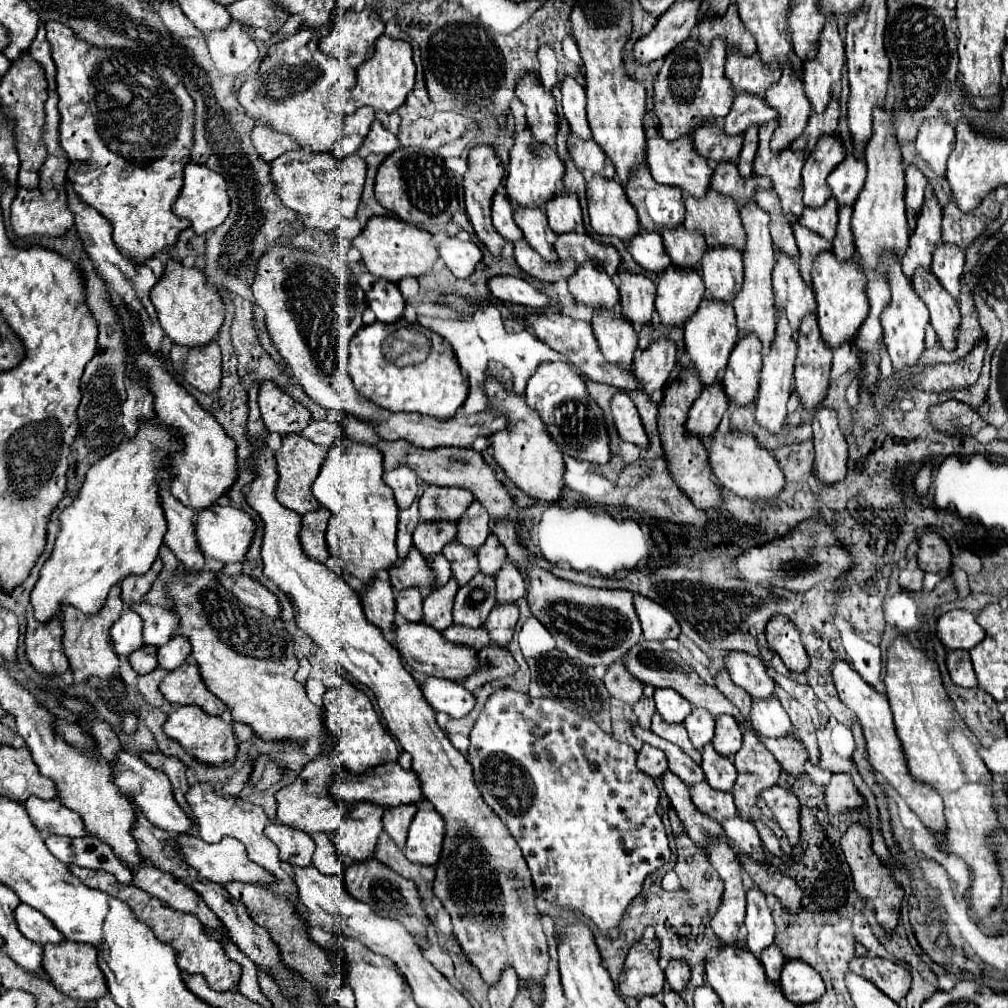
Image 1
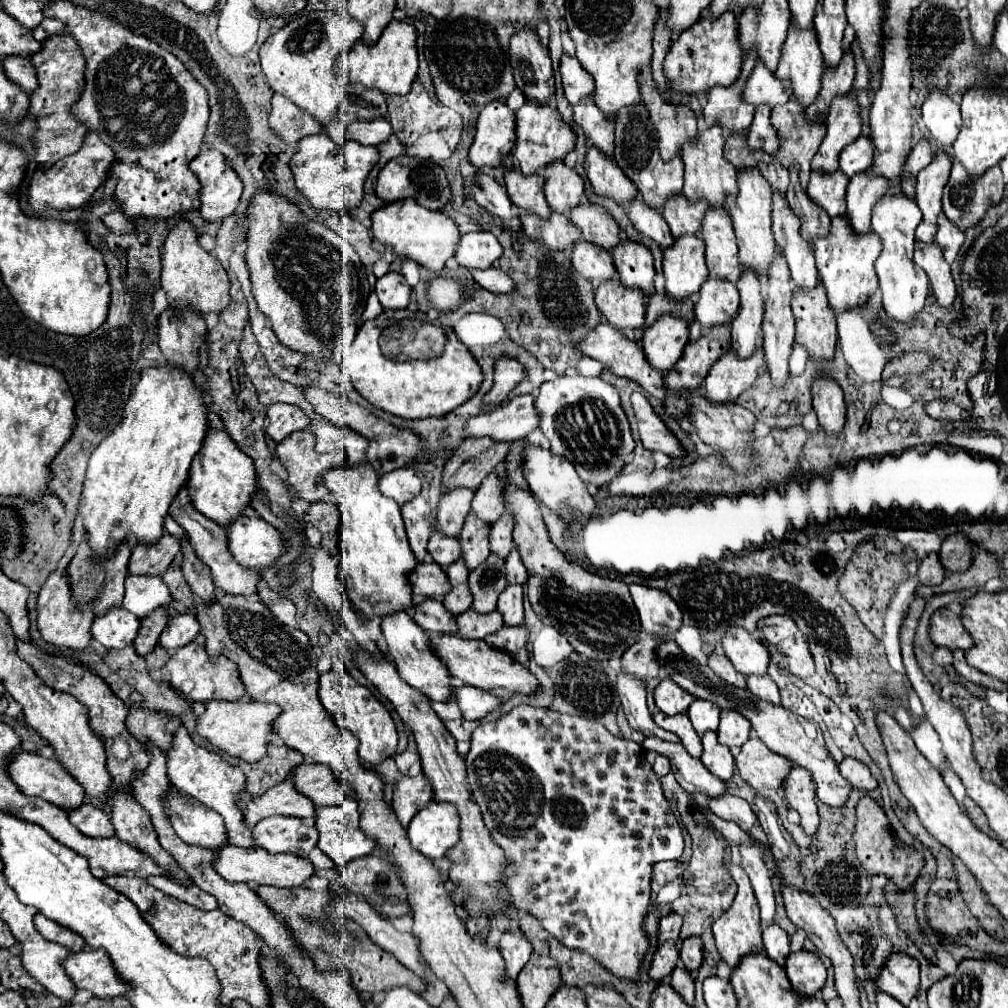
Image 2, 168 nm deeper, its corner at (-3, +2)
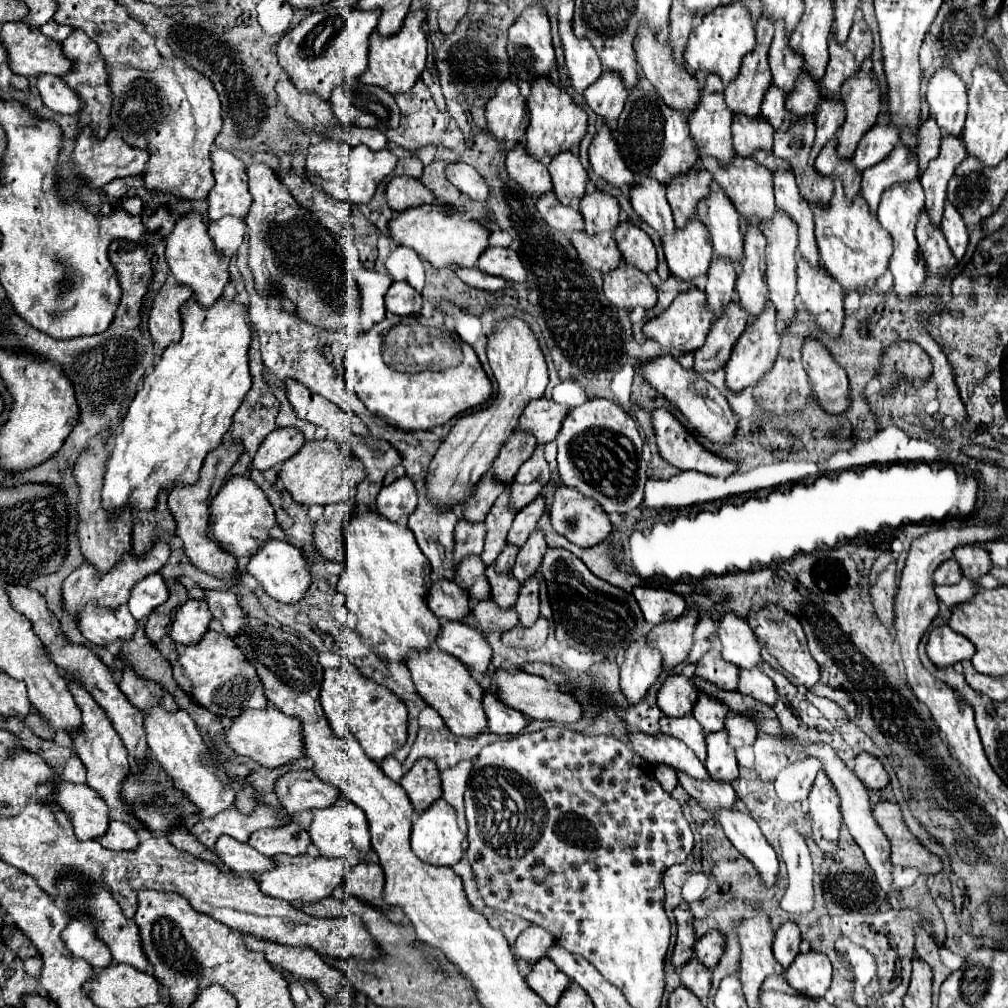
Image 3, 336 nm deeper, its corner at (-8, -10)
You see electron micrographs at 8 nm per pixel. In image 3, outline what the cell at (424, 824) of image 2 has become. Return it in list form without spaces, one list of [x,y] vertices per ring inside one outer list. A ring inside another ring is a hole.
[[[440,798],[426,812],[422,812],[412,826],[412,852],[432,866],[456,864],[462,858],[462,840],[464,832],[456,822],[456,810],[444,798]]]

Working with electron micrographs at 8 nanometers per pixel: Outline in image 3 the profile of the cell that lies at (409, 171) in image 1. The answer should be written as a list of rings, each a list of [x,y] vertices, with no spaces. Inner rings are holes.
[[[396,176],[386,186],[386,202],[394,212],[402,212],[412,206],[422,204],[436,204],[436,194],[428,190],[422,182],[410,176]]]

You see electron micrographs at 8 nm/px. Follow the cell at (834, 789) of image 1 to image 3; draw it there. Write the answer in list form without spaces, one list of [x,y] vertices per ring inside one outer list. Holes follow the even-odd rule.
[[[860,752],[856,758],[854,758],[854,768],[852,772],[858,776],[858,780],[870,788],[870,790],[882,790],[886,788],[888,784],[888,774],[886,770],[882,768],[880,760],[876,760],[874,756],[866,754],[866,752]]]

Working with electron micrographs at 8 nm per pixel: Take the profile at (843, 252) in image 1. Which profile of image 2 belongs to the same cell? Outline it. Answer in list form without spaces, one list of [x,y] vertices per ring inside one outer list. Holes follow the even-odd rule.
[[[865,170],[855,174],[847,186],[847,216],[855,232],[863,234],[871,230],[871,210],[877,200],[889,190],[889,178],[881,178],[873,174],[873,170]]]

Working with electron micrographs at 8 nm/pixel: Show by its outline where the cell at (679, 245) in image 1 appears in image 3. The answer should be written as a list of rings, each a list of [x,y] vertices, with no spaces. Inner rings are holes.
[[[702,170],[700,174],[688,172],[686,176],[678,176],[670,182],[668,202],[672,206],[676,228],[684,228],[690,218],[696,214],[696,206],[710,194],[712,174]]]

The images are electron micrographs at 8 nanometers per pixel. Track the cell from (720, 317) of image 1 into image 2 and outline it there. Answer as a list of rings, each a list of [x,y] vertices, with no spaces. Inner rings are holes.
[[[709,278],[699,290],[699,300],[695,304],[695,316],[701,326],[729,326],[733,314],[739,308],[739,294],[733,282],[721,282],[719,278]]]

